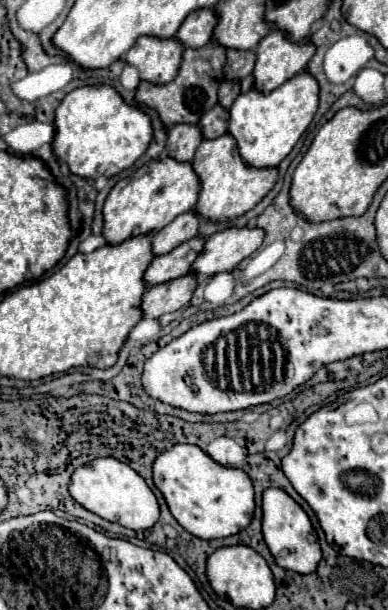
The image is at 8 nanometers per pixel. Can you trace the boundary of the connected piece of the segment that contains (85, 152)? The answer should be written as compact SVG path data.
M84 85L70 91L56 109L54 155L64 159L72 173L96 179L98 173L112 177L138 161L148 149L154 129L148 113L128 105L112 85Z

